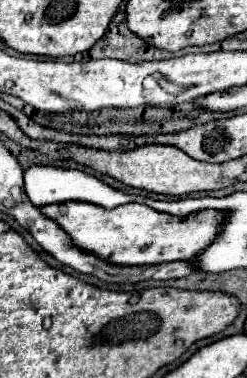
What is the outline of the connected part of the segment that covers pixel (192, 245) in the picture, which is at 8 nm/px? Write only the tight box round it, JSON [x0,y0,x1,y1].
[39,202,221,266]

